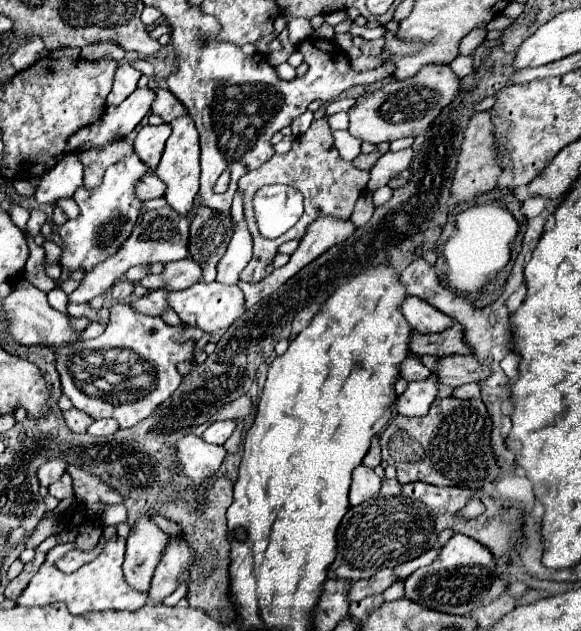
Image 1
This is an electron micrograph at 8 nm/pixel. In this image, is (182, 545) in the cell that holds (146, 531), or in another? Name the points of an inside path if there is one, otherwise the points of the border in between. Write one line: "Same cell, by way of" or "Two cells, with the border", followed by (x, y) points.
Two cells, with the border (147, 593), (150, 589), (154, 572), (160, 563), (170, 537)

